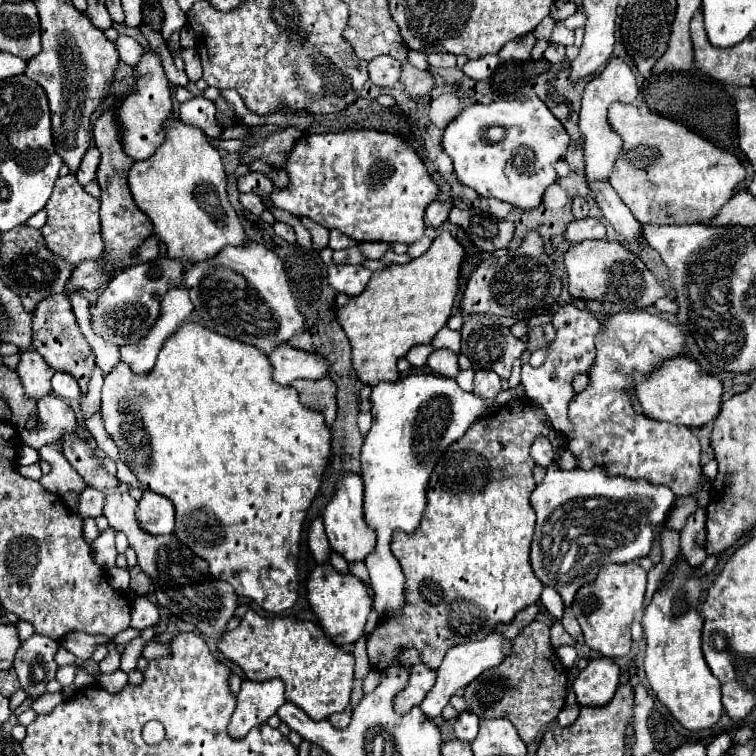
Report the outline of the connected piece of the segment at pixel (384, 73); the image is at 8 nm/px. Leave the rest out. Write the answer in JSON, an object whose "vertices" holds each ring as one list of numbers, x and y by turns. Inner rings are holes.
{"vertices":[[381,55,369,61,369,79,377,87,395,87,399,75,401,75,401,63,389,55]]}

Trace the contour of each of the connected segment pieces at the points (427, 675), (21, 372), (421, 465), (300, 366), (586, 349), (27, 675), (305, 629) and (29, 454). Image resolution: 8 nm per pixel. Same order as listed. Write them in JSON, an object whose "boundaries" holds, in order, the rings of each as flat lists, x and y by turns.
{"boundaries":[[[423,663,413,665,409,681,407,681,407,687,403,687,395,695,395,699,393,699,393,709,403,715,409,709,417,707,425,699,425,695,429,693,429,689,433,687,435,677,437,677,437,673,433,669,429,669,429,667,425,667]],[[21,351,21,359,17,365,17,375,25,387,25,393,33,399,47,397,51,393,51,377,53,369,41,359,37,351]],[[413,373,399,381,381,381,371,393,373,427,369,429,363,449,363,485,365,485,365,521,377,531,377,549,365,559,373,587,373,609,383,617,403,607,405,577,399,561,391,553,393,533,411,533,421,523,429,475,439,455,489,407,485,399,463,391,457,381,433,375]],[[289,345,277,347,277,351,269,355,269,363,273,367,273,381,279,385,289,385,295,379,321,379,327,375,327,363,321,355]],[[563,305,553,315,553,325,557,329,557,337,555,337,553,343,549,343,547,361,537,369,531,367,531,365,525,365,523,373,521,373,521,385,527,393,527,397,535,399,545,409,553,427,559,433,565,433,565,431,573,429,569,419,567,419,567,405,569,405,569,399,575,395,571,381,573,381,573,375,579,373,579,371,587,373,591,363,593,363,595,335,601,327,601,321,591,311,577,309,575,305]],[[33,635,21,643,15,655,15,671,27,697,41,697,51,679,55,679,57,663,53,661,59,643,49,637]],[[247,611,237,629,219,639,217,651,239,665,249,681,281,679,285,683,285,699,301,707,313,721,327,719,349,705,355,659,311,621,261,617,255,611]],[[21,445,17,451,17,463,19,465,33,465,39,461,39,453,37,449,29,447,29,445]]]}

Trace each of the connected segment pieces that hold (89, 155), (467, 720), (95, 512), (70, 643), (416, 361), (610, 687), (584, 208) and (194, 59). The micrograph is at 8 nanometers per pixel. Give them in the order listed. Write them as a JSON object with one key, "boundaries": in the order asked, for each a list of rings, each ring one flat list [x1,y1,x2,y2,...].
{"boundaries":[[[89,147,89,151,85,153,83,161,81,161,81,167,77,171,77,181,81,185,87,185,91,179,95,179,95,173,97,173,97,167,99,167,99,149,97,147]],[[471,711,461,713,455,719,455,735,457,735,457,739,471,743,477,737,477,725,479,725,479,717,477,715,473,715]],[[87,487,81,495,79,495,79,503,77,503,77,515,81,517,99,517,103,513,103,493]],[[75,631,75,633,69,633,61,645,65,649,69,649,77,659,81,661,87,661,91,659,95,647,99,645,99,637,97,635,89,635,89,633,81,633,81,631]],[[417,345,413,347,409,353,407,353,407,361,413,365,413,367,423,367,427,363,427,357,433,353,433,347,431,345]],[[593,659,577,675,573,683,573,693,579,705,601,707,609,703,619,685,619,665,613,659]],[[575,197,573,199,573,215,575,219,585,219,589,213,589,203,583,197]],[[179,48,176,57,184,60,185,71,191,82,196,83,202,78,202,65,199,54,195,48]]]}

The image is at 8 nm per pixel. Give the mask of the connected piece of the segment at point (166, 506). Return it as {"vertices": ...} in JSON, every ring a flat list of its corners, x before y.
{"vertices":[[143,491,137,503,137,521,141,523,145,533,151,535,173,533,175,527,173,503,163,495,157,495,153,491]]}

